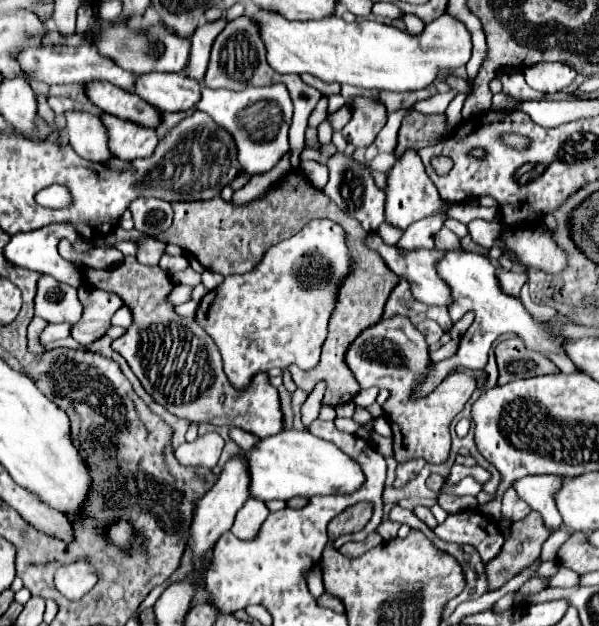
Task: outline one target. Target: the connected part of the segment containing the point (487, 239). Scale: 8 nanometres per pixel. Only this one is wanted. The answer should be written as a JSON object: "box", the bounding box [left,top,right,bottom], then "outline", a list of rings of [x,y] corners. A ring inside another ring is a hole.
{"box":[467,220,501,248],"outline":[[[473,220],[467,224],[469,234],[473,238],[475,244],[483,246],[483,248],[491,248],[495,244],[495,240],[501,236],[499,230],[499,222],[485,222],[485,220]]]}

